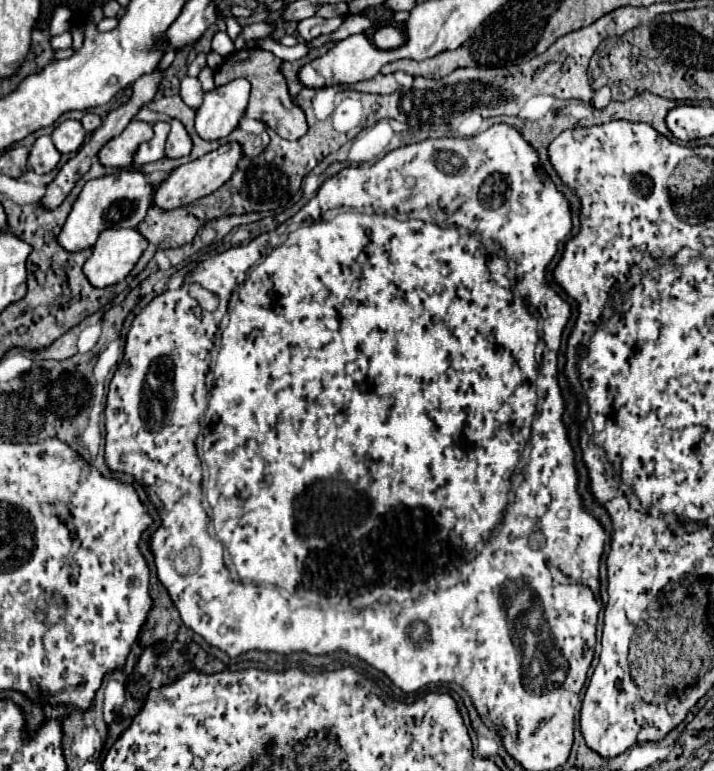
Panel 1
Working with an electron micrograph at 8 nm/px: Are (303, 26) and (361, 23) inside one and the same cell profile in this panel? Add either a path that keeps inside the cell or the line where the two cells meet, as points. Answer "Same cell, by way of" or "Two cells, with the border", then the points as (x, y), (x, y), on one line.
Two cells, with the border (310, 42), (320, 37), (320, 35), (335, 32), (343, 23), (344, 17)

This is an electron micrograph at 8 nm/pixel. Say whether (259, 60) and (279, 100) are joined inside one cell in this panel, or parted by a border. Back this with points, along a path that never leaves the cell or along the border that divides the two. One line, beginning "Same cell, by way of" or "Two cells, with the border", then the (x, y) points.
Same cell, by way of (262, 85)

